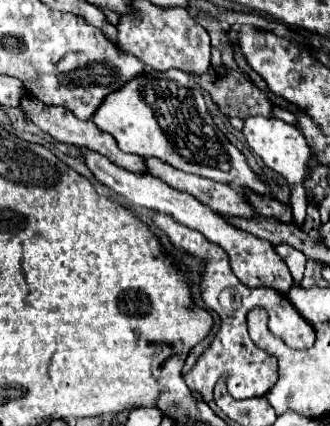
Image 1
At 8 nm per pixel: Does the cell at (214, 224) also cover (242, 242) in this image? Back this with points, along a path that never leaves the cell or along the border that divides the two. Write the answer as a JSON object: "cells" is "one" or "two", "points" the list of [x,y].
{"cells":"one","points":[[229,235]]}

